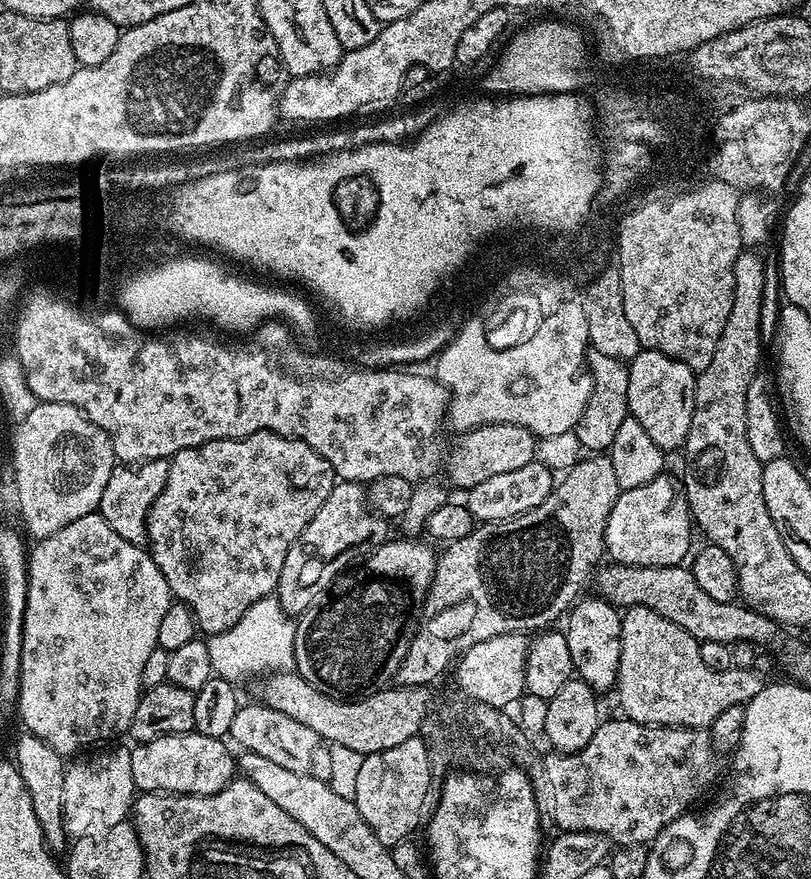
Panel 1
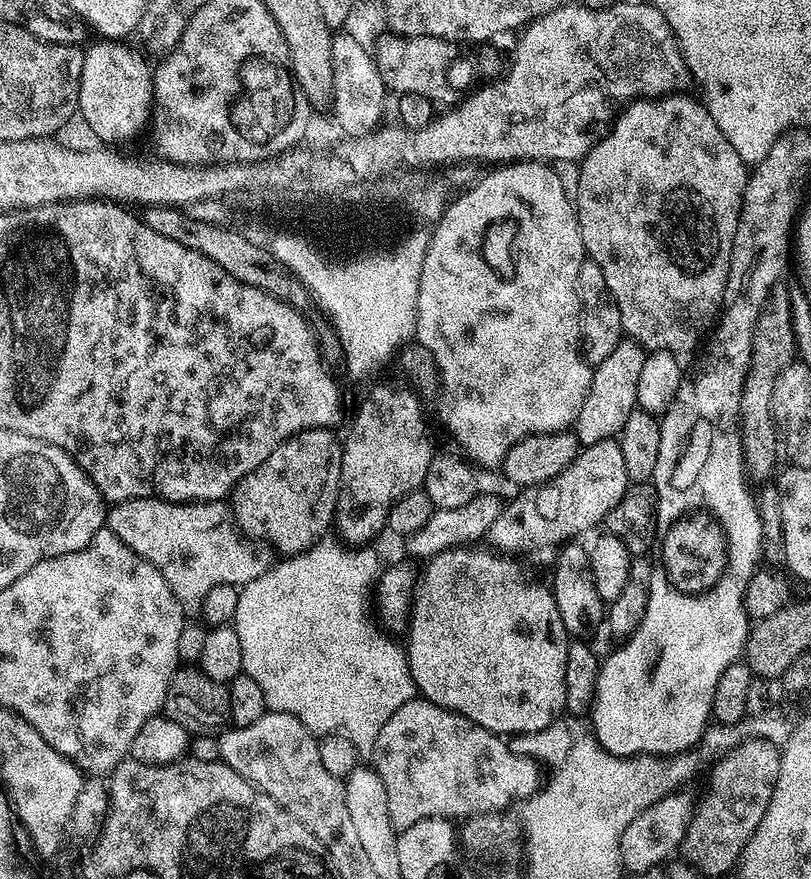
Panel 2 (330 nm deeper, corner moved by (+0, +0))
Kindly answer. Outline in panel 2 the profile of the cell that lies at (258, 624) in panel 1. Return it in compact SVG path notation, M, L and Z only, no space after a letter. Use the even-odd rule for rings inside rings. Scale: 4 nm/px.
M321 537L306 551L281 559L282 562L277 565L274 564L258 579L243 585L240 588L238 607L235 611L232 627L238 634L238 640L242 645L243 673L253 678L254 682L261 687L269 711L286 713L298 718L317 738L328 736L321 741L320 753L324 759L332 760L334 758L336 763L342 764L346 758L351 756L352 745L364 758L371 757L374 743L377 742L378 733L382 730L382 726L386 724L394 711L415 697L416 691L412 675L409 674L408 657L405 649L401 645L399 647L388 635L384 634L370 618L370 610L374 608L374 589L377 587L382 571L382 563L380 564L377 552L372 549L372 546L349 546L342 543L338 538L337 541L330 537ZM342 733L344 733L344 737L341 739L334 737L334 735Z

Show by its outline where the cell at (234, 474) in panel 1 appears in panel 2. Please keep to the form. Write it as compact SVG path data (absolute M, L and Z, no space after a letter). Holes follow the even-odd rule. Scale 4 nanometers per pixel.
M307 428L305 432L297 432L295 436L292 436L286 442L282 442L278 446L278 450L274 450L274 454L270 454L270 458L266 458L266 462L262 462L262 466L258 466L250 474L246 474L246 478L242 478L239 484L232 489L230 493L230 507L233 516L235 516L237 523L240 525L240 529L244 534L250 538L257 538L261 536L264 540L269 540L278 551L282 552L285 557L295 556L299 552L306 551L312 544L315 544L317 540L325 535L329 530L328 527L333 527L334 517L337 515L338 507L336 503L341 503L342 500L342 485L340 479L342 478L342 454L344 449L341 441L336 440L337 433L331 428Z

